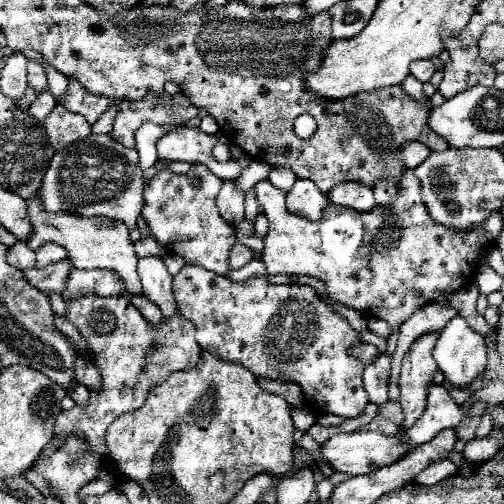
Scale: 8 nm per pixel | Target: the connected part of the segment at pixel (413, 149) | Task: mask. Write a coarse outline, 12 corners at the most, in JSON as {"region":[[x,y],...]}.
{"region":[[411,142],[403,148],[401,160],[415,168],[431,154],[425,144]]}

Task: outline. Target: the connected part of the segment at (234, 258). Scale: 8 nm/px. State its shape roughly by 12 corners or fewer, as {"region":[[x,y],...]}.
{"region":[[241,244],[231,248],[231,270],[253,260],[253,252]]}

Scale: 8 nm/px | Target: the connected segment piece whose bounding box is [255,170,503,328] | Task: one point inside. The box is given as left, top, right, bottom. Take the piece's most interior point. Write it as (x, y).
(387, 263)

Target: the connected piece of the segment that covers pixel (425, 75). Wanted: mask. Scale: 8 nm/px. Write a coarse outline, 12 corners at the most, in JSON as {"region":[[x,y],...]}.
{"region":[[415,60],[411,74],[419,82],[429,82],[435,66],[431,60]]}

